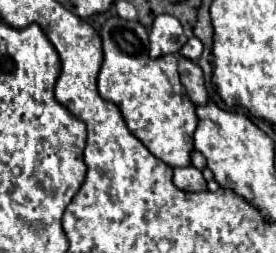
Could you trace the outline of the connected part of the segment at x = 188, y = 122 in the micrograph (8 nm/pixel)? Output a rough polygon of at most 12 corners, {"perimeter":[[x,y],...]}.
{"perimeter":[[139,22],[101,28],[99,94],[147,150],[191,166],[195,104]]}

